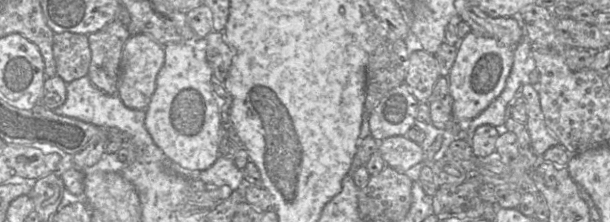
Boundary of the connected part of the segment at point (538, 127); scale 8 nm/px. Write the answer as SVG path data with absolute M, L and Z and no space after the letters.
M531 84L523 85L520 93L527 105L527 122L524 124L531 138L531 149L542 156L549 148L559 144L558 139L548 129L541 110L539 94Z

